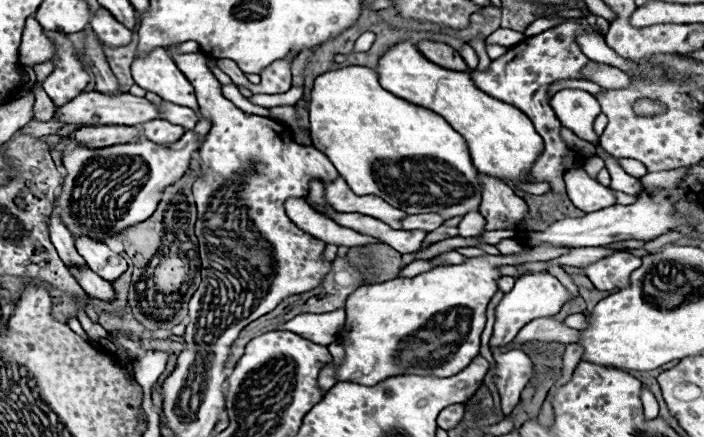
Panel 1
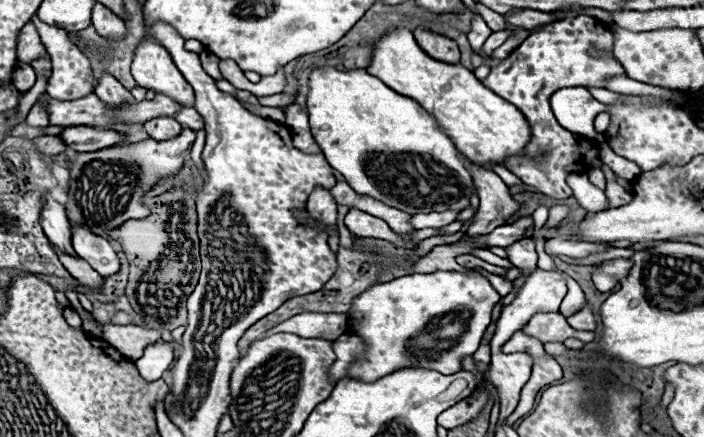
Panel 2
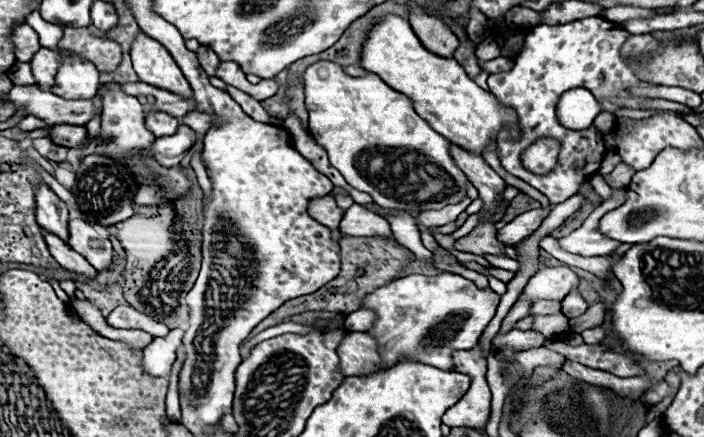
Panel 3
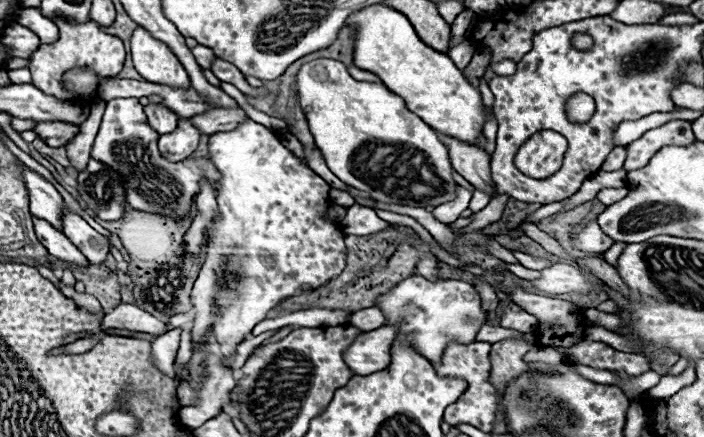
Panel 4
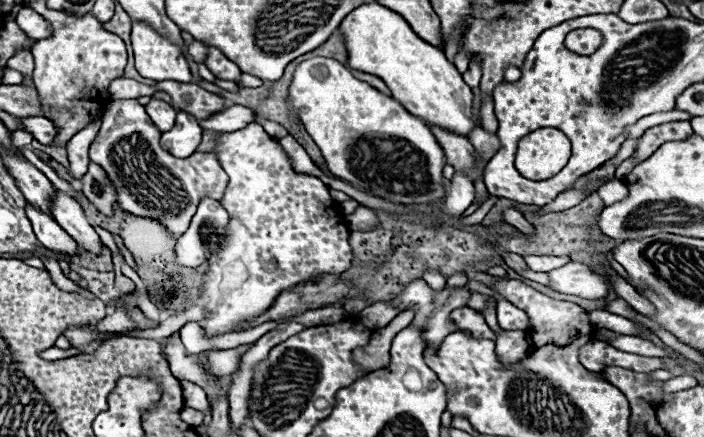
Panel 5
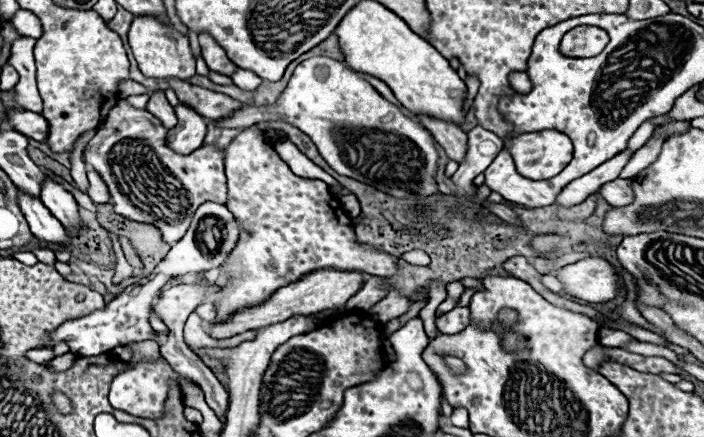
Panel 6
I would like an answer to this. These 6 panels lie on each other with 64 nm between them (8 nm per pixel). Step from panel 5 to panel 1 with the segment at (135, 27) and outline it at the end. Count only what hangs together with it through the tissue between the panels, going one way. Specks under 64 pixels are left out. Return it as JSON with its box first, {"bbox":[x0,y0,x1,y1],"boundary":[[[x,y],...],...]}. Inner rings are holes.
{"bbox":[132,48,198,110],"boundary":[[[156,48],[148,54],[140,54],[132,62],[132,76],[140,88],[154,92],[172,104],[198,110],[192,84],[176,68],[166,48]]]}

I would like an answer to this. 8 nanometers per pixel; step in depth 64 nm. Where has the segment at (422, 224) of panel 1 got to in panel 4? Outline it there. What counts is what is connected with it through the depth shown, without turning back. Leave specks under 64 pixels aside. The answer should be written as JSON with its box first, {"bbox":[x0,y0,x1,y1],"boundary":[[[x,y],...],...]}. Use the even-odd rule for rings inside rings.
{"bbox":[434,186,472,224],"boundary":[[[456,186],[456,198],[452,202],[446,202],[446,204],[440,204],[434,208],[434,216],[436,220],[444,222],[444,224],[452,224],[454,220],[460,218],[460,214],[468,208],[468,202],[472,198],[472,192],[462,188],[462,186]]]}

